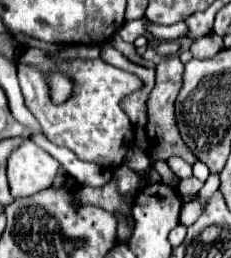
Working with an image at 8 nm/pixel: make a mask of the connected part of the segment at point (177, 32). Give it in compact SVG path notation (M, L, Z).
M180 21L169 26L154 24L150 22L150 24L148 24L148 30L150 30L154 36L160 38L160 40L180 39L186 36L188 33L188 27L184 21Z

